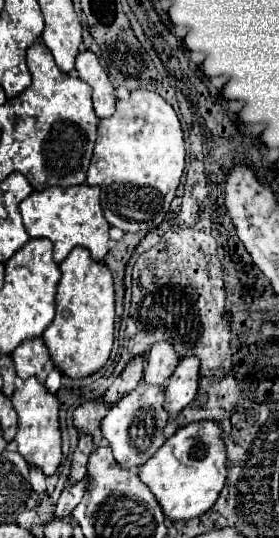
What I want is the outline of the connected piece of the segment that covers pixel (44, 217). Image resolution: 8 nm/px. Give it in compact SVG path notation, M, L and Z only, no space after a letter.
M79 184L79 186L49 186L43 190L33 190L19 204L23 224L31 238L49 238L55 246L53 258L61 262L75 246L83 246L91 252L95 260L103 260L109 244L109 222L103 216L99 204L99 186Z

